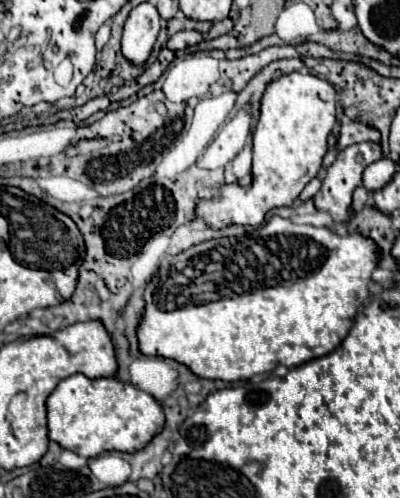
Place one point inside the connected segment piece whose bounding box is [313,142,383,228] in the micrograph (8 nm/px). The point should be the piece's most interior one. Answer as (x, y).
(335, 196)

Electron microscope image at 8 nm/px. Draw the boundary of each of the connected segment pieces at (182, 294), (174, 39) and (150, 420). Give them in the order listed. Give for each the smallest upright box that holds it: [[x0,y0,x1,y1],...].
[[137,216,377,382],[167,30,203,50],[47,374,163,458]]

